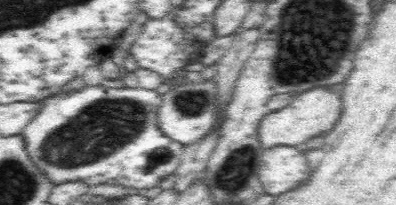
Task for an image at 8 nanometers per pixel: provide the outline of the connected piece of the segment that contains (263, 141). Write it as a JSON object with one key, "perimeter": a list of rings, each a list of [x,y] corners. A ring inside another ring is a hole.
{"perimeter":[[[317,88],[307,90],[303,94],[297,94],[287,106],[280,110],[266,110],[258,120],[256,126],[256,138],[263,149],[270,149],[276,146],[297,146],[305,140],[321,136],[338,116],[337,92],[335,89]]]}

